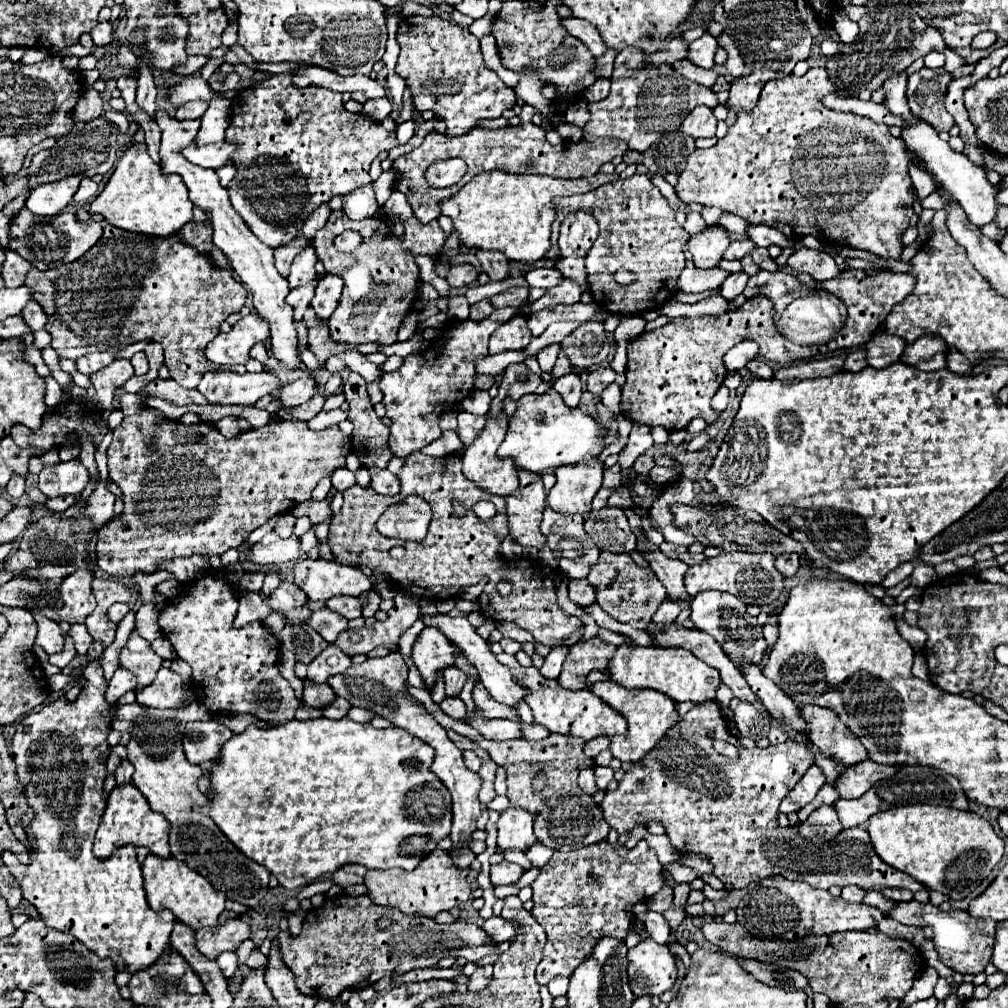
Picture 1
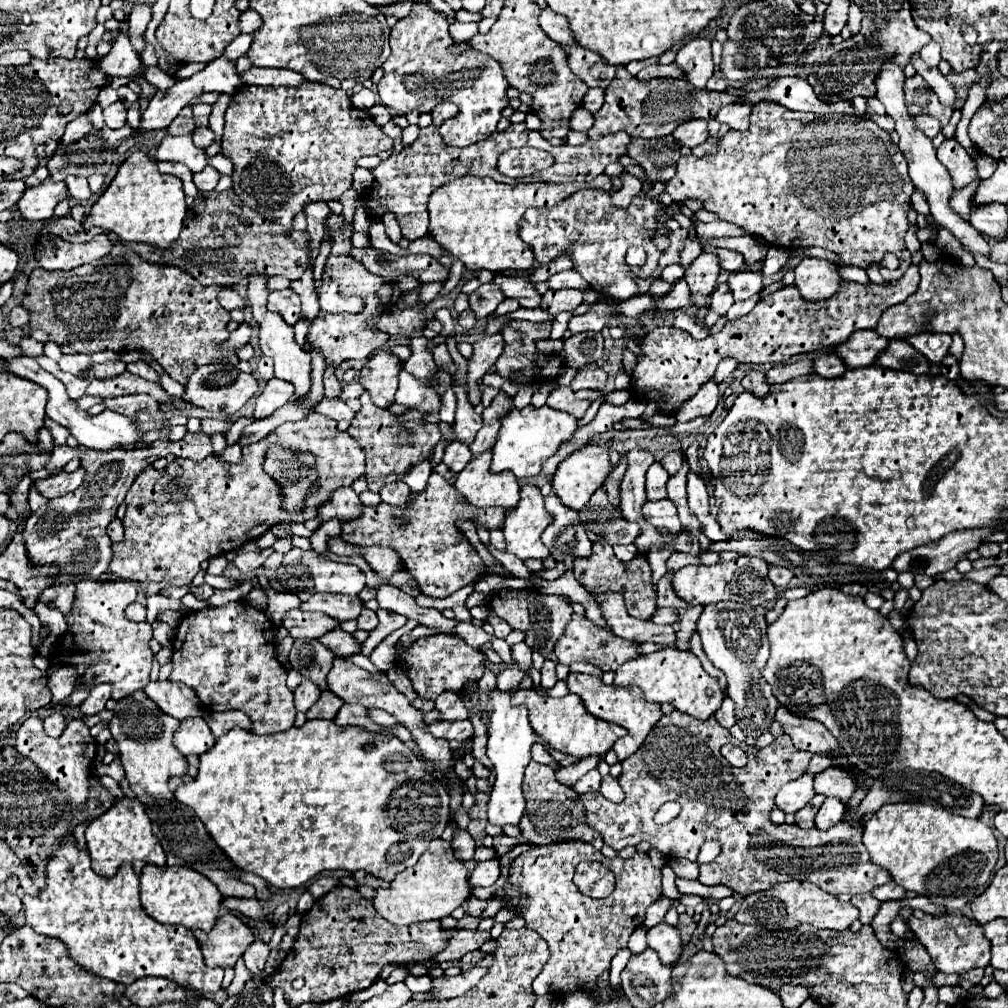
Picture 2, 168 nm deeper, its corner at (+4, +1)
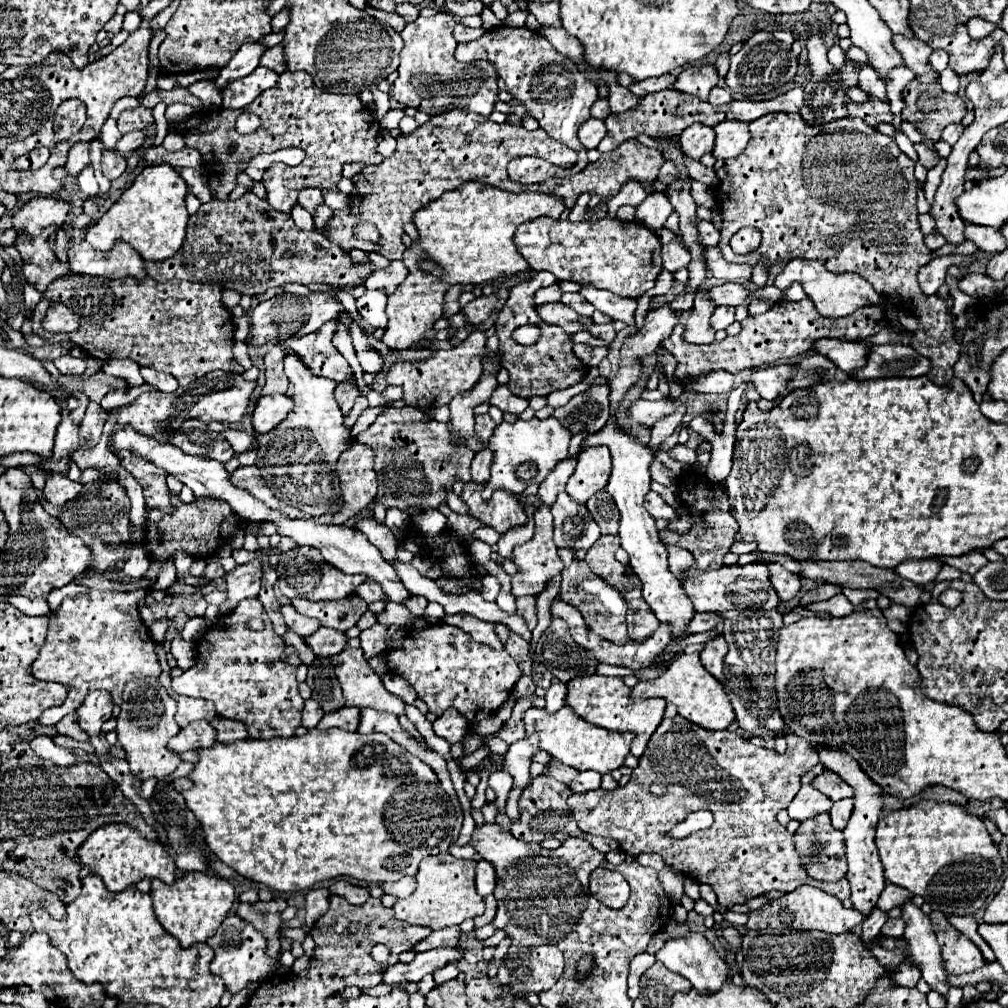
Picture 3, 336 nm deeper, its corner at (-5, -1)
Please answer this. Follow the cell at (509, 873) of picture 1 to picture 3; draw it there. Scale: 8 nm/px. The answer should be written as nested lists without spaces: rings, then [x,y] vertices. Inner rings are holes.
[[[478,860],[478,864],[476,864],[476,892],[480,896],[488,896],[488,894],[492,894],[494,886],[496,886],[496,874],[494,874],[492,864],[486,860]]]

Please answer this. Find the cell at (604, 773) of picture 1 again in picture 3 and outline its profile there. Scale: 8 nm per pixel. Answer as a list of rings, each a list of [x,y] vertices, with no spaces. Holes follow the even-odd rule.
[[[580,772],[578,778],[570,780],[568,788],[572,794],[582,794],[582,792],[588,792],[588,790],[596,790],[600,788],[600,774],[594,774],[594,772]]]

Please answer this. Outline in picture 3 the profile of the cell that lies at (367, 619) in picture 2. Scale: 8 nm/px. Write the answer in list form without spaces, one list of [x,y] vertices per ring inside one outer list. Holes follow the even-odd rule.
[[[374,624],[372,628],[360,632],[360,642],[362,642],[360,648],[364,650],[366,660],[370,660],[386,650],[386,630],[388,628],[382,624]]]

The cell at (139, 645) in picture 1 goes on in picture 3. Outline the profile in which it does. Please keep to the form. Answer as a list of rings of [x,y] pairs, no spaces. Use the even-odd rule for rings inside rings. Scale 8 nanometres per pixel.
[[[90,590],[88,594],[80,594],[76,598],[64,598],[62,604],[50,612],[50,624],[48,624],[48,634],[46,642],[32,664],[32,676],[38,680],[48,680],[48,682],[60,682],[70,688],[70,694],[62,706],[44,710],[38,718],[40,724],[44,726],[54,726],[58,720],[62,720],[66,714],[72,714],[80,704],[86,694],[94,690],[106,690],[112,696],[114,704],[122,702],[122,690],[126,682],[136,680],[136,678],[158,678],[162,674],[158,656],[156,656],[156,642],[150,638],[148,628],[144,626],[140,612],[138,612],[138,600],[144,598],[144,590]]]

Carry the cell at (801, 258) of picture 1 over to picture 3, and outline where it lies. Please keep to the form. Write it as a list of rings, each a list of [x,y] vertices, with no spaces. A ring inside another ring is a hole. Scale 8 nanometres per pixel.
[[[806,260],[788,262],[786,268],[782,270],[782,274],[774,280],[774,284],[776,286],[778,284],[792,284],[794,280],[804,286],[804,292],[810,296],[816,310],[828,318],[850,316],[862,306],[880,306],[882,311],[885,311],[884,313],[886,313],[886,309],[889,309],[885,308],[882,296],[878,292],[874,292],[874,288],[864,278],[858,278],[858,274],[832,274],[820,262],[806,262]]]

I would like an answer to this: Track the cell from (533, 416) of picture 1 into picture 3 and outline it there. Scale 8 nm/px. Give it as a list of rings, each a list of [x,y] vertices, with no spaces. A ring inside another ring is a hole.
[[[552,416],[546,420],[532,418],[518,420],[514,424],[498,424],[488,440],[494,460],[490,466],[490,480],[486,484],[486,490],[482,490],[484,502],[492,498],[494,490],[506,490],[514,496],[520,496],[530,484],[540,484],[556,468],[556,464],[568,456],[570,438],[570,432]]]

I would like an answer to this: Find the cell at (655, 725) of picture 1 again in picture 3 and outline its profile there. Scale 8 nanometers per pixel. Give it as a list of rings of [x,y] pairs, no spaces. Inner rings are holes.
[[[598,674],[574,678],[566,686],[568,686],[566,706],[570,706],[576,716],[584,718],[586,722],[590,722],[594,726],[602,726],[608,730],[634,732],[636,738],[632,742],[632,754],[638,758],[642,756],[642,752],[650,740],[650,734],[654,734],[654,730],[662,722],[664,706],[666,706],[666,702],[662,698],[632,700],[630,688],[624,684],[622,678],[606,678],[606,676],[598,676]]]

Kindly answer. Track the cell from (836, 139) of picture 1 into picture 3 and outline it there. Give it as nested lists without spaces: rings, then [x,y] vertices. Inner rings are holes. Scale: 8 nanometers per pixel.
[[[766,114],[754,122],[750,122],[750,142],[742,150],[738,158],[732,158],[724,164],[730,172],[728,182],[720,182],[716,188],[716,200],[724,212],[724,228],[720,232],[720,250],[726,262],[734,264],[750,264],[756,266],[758,262],[766,262],[766,272],[776,262],[790,262],[794,258],[800,260],[818,260],[822,266],[834,274],[840,272],[856,272],[864,280],[872,284],[872,288],[882,296],[898,294],[904,310],[916,310],[916,318],[920,326],[916,332],[910,334],[910,346],[930,360],[930,374],[926,374],[934,384],[946,384],[952,380],[952,366],[958,362],[960,354],[960,340],[956,340],[956,326],[950,306],[938,296],[924,296],[918,286],[918,270],[920,266],[932,260],[932,250],[924,244],[924,234],[920,232],[918,224],[918,210],[916,210],[916,194],[918,194],[918,180],[914,178],[914,162],[896,146],[896,142],[882,132],[874,130],[874,190],[866,194],[866,198],[858,198],[854,206],[834,206],[834,202],[822,202],[822,198],[830,198],[828,190],[822,192],[818,198],[814,194],[828,186],[826,182],[816,184],[814,188],[806,186],[806,162],[810,160],[810,148],[806,142],[818,134],[818,128],[810,128],[802,122],[800,114]],[[744,226],[754,226],[762,232],[762,244],[756,252],[746,256],[738,256],[730,248],[730,238]]]

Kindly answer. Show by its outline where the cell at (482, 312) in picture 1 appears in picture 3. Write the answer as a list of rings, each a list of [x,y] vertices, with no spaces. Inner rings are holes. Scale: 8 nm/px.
[[[476,330],[470,332],[470,336],[456,346],[456,350],[438,350],[436,358],[430,358],[426,362],[398,362],[388,370],[388,384],[400,386],[404,390],[404,400],[408,404],[414,404],[416,408],[432,408],[432,406],[448,406],[450,400],[476,386],[476,382],[482,376],[482,356],[486,348],[486,336],[484,332]]]

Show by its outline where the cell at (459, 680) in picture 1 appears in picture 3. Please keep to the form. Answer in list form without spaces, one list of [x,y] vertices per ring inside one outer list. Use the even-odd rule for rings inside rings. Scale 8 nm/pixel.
[[[448,710],[446,714],[442,714],[432,726],[434,726],[436,736],[448,740],[448,744],[462,742],[464,734],[468,732],[466,720],[460,714],[456,714],[456,710]]]

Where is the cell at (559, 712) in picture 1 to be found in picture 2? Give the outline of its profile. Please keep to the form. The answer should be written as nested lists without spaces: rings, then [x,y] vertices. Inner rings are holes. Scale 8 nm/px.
[[[519,688],[513,696],[513,704],[525,704],[529,710],[529,720],[531,726],[537,734],[541,734],[551,746],[559,752],[571,754],[571,756],[593,756],[593,754],[605,754],[617,738],[625,736],[625,728],[605,722],[601,718],[595,718],[593,714],[587,712],[583,706],[581,698],[575,694],[567,694],[563,698],[549,698],[549,696],[539,696],[533,688],[525,690]]]

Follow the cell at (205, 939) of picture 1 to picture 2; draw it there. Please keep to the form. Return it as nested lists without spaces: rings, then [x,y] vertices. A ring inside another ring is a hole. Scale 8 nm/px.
[[[231,914],[221,916],[209,932],[195,930],[195,938],[209,968],[235,966],[237,958],[255,940],[253,930],[249,930],[247,924]]]

